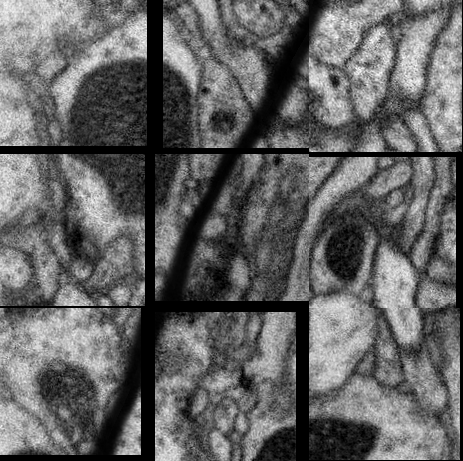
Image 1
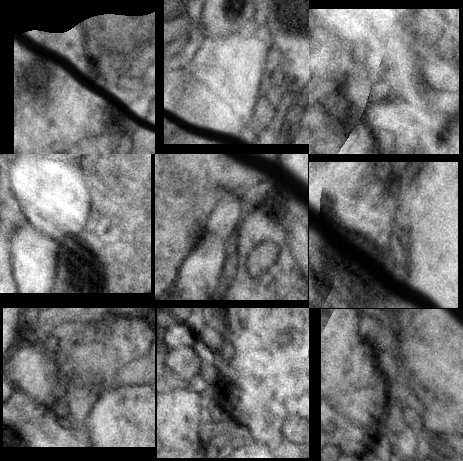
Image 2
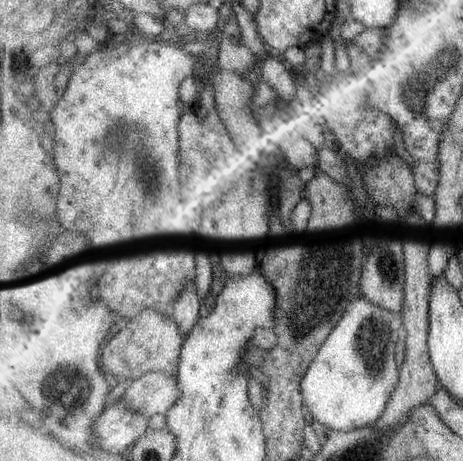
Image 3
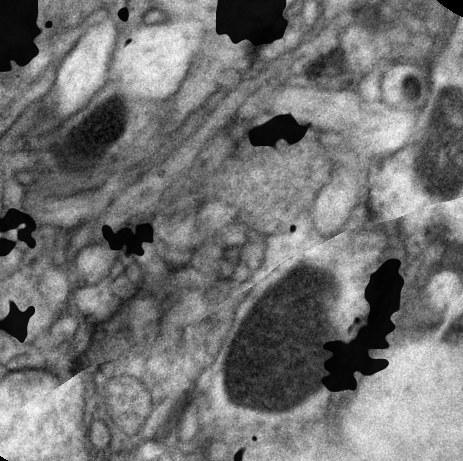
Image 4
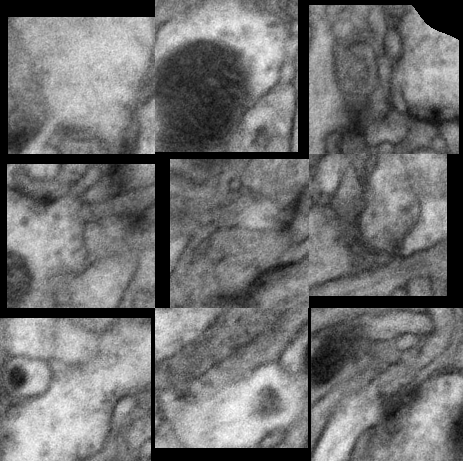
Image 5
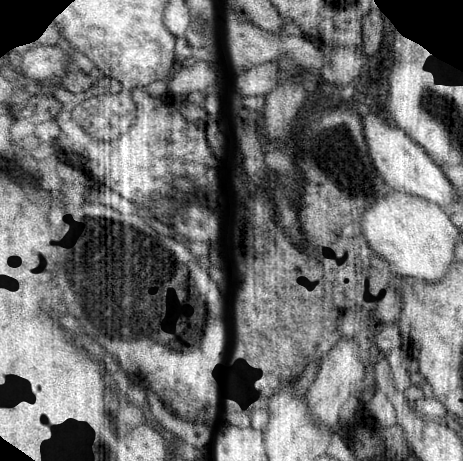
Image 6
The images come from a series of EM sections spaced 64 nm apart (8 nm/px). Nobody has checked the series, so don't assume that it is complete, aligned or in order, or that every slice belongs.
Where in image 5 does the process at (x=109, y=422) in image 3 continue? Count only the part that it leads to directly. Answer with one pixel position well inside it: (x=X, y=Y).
(x=31, y=336)

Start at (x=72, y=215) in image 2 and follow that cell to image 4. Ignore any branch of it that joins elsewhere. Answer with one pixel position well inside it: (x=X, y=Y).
(x=148, y=62)

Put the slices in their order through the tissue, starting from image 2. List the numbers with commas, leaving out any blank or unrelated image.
2, 6, 4, 1, 5, 3

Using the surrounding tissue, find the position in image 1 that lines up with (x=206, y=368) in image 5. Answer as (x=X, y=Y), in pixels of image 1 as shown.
(x=251, y=345)

